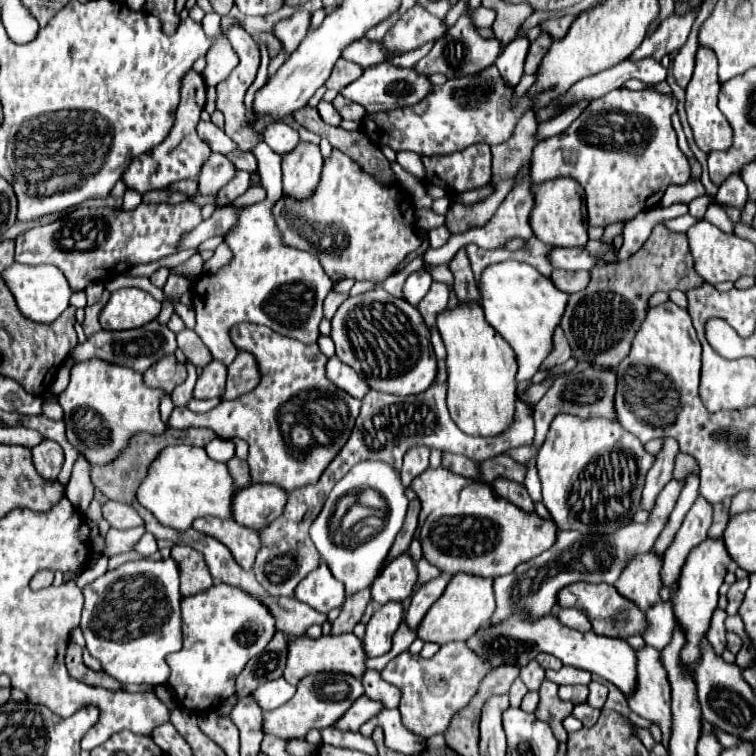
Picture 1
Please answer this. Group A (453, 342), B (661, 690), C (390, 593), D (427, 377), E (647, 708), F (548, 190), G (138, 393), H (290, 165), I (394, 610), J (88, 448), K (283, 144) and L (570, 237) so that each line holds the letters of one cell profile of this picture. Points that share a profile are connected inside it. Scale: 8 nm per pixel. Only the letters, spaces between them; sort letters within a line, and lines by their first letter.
A
B E
C
D
F L
G J
H
I
K

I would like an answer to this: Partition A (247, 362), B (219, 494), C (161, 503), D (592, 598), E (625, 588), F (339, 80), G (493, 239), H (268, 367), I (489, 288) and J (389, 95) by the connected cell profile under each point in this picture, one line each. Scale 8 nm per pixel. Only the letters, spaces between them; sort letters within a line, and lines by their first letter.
A
B C
D
E
F
G
H
I
J

